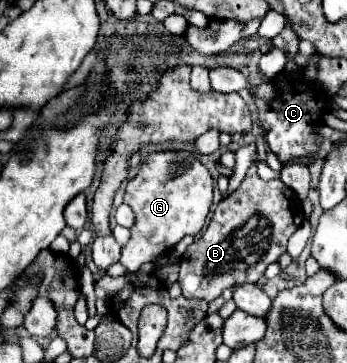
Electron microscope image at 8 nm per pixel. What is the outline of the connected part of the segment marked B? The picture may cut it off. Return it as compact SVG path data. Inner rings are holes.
M252 165L240 187L222 199L212 215L206 233L194 241L182 255L180 279L184 297L214 301L226 287L236 283L256 283L268 263L276 261L284 251L288 237L302 225L304 211L298 195L280 179L264 181Z

